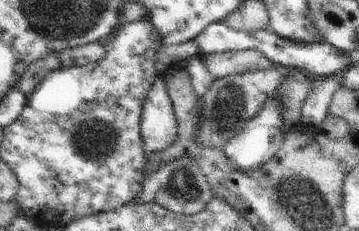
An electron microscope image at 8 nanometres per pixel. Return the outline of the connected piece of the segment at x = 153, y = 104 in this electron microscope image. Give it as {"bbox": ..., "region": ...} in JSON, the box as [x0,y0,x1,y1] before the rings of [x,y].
{"bbox":[139,76,179,155],"region":[[[163,76],[156,78],[143,101],[139,127],[146,155],[166,151],[179,138],[178,120]]]}

